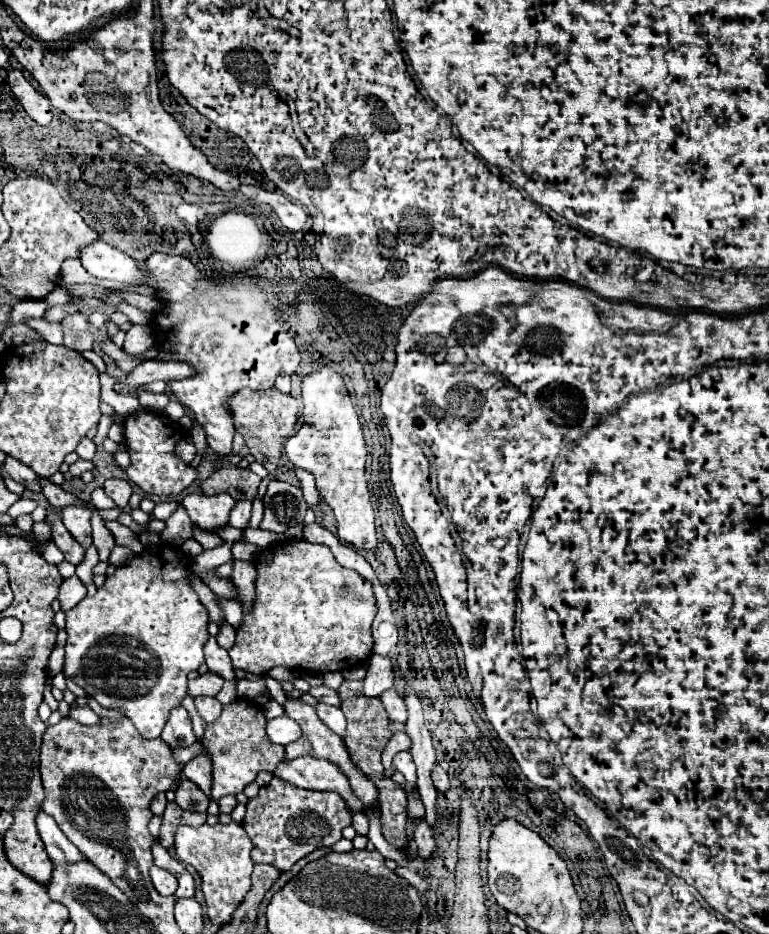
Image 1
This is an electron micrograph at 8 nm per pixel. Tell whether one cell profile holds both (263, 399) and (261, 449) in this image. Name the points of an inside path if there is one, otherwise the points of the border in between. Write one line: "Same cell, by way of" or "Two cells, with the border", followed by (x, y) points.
Same cell, by way of (269, 424)

